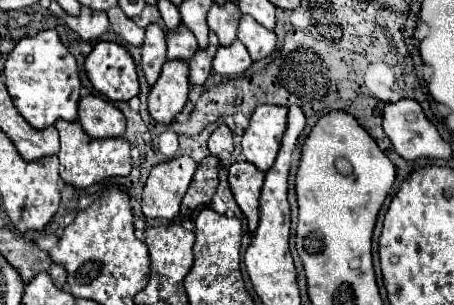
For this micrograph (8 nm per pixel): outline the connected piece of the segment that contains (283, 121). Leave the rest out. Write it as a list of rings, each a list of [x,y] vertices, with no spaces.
[[[262,104],[254,110],[250,126],[242,138],[242,152],[258,170],[268,172],[280,150],[284,130],[288,126],[288,108]]]

